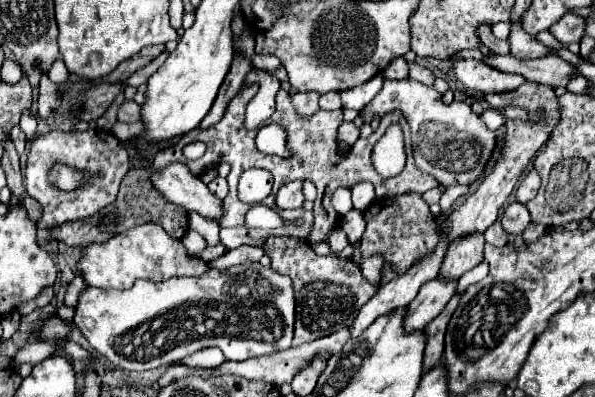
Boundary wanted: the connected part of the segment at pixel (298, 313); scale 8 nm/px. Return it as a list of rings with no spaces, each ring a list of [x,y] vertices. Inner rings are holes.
[[[269,236],[267,242],[263,244],[263,250],[271,258],[271,268],[293,280],[293,292],[295,292],[295,338],[293,338],[293,346],[313,342],[317,338],[323,338],[323,336],[329,336],[329,334],[337,332],[339,328],[345,328],[345,326],[353,324],[353,320],[357,318],[359,308],[377,290],[373,284],[369,284],[361,276],[361,270],[351,260],[343,262],[335,256],[319,256],[319,254],[315,254],[313,248],[309,248],[309,244],[305,244],[303,240],[297,240],[293,236]]]

